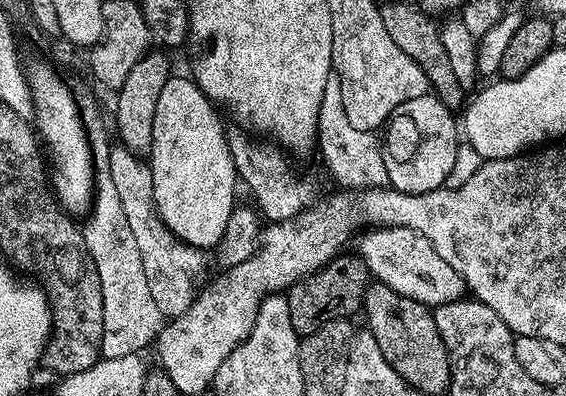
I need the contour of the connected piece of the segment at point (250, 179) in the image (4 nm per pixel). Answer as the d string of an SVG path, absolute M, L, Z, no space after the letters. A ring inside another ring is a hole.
M232 129L228 133L227 143L229 144L229 152L233 156L238 181L242 185L244 182L247 185L248 192L255 197L256 203L254 202L254 205L257 207L258 213L268 223L289 222L291 219L299 217L304 210L308 209L316 201L314 180L302 178L287 163L286 156L288 157L288 155L278 145L268 144L263 141L264 143L259 142L254 146L250 138L252 135L247 134ZM266 144L271 146L266 146Z

